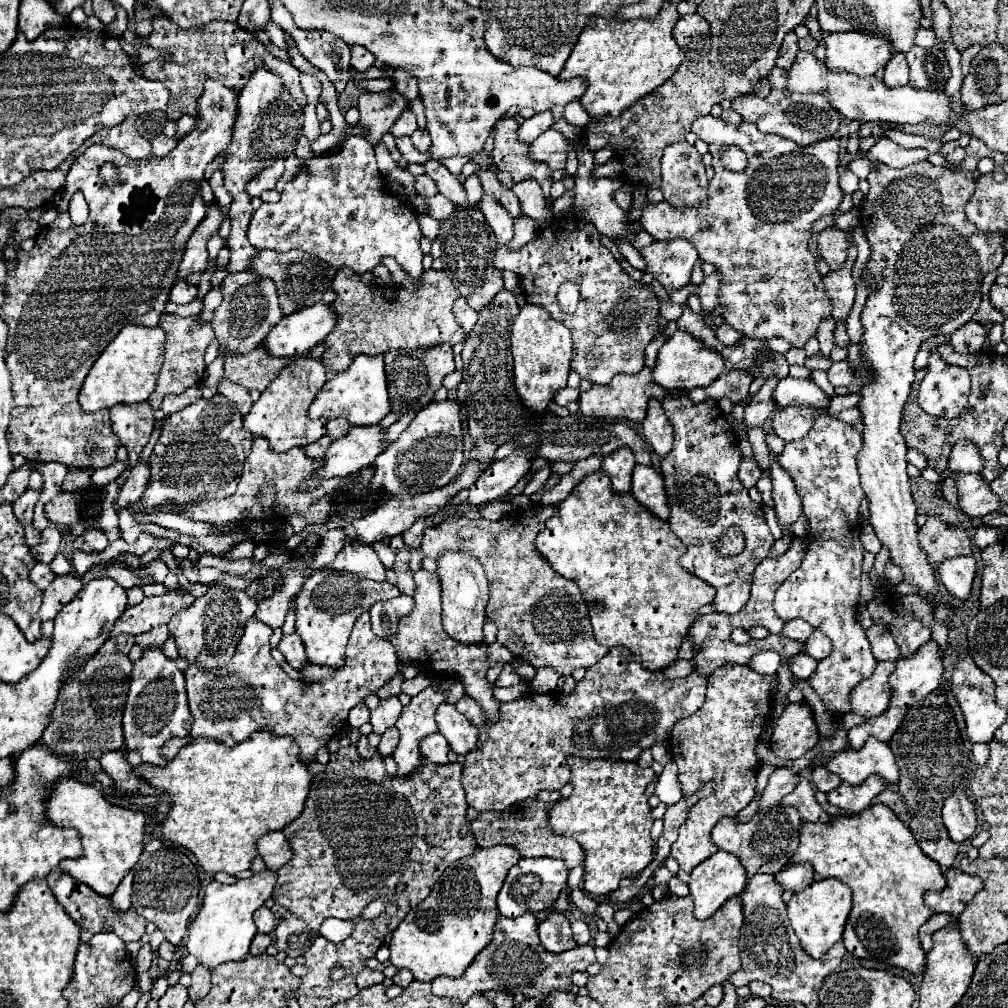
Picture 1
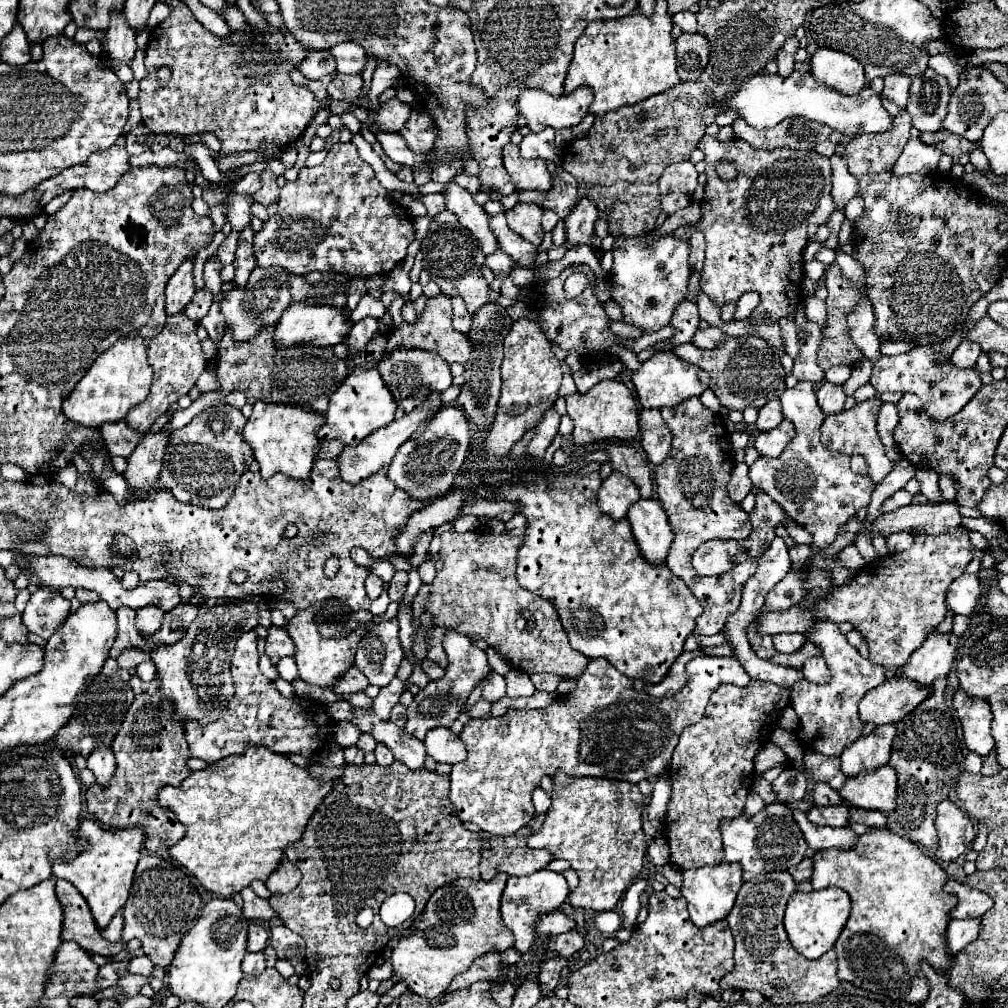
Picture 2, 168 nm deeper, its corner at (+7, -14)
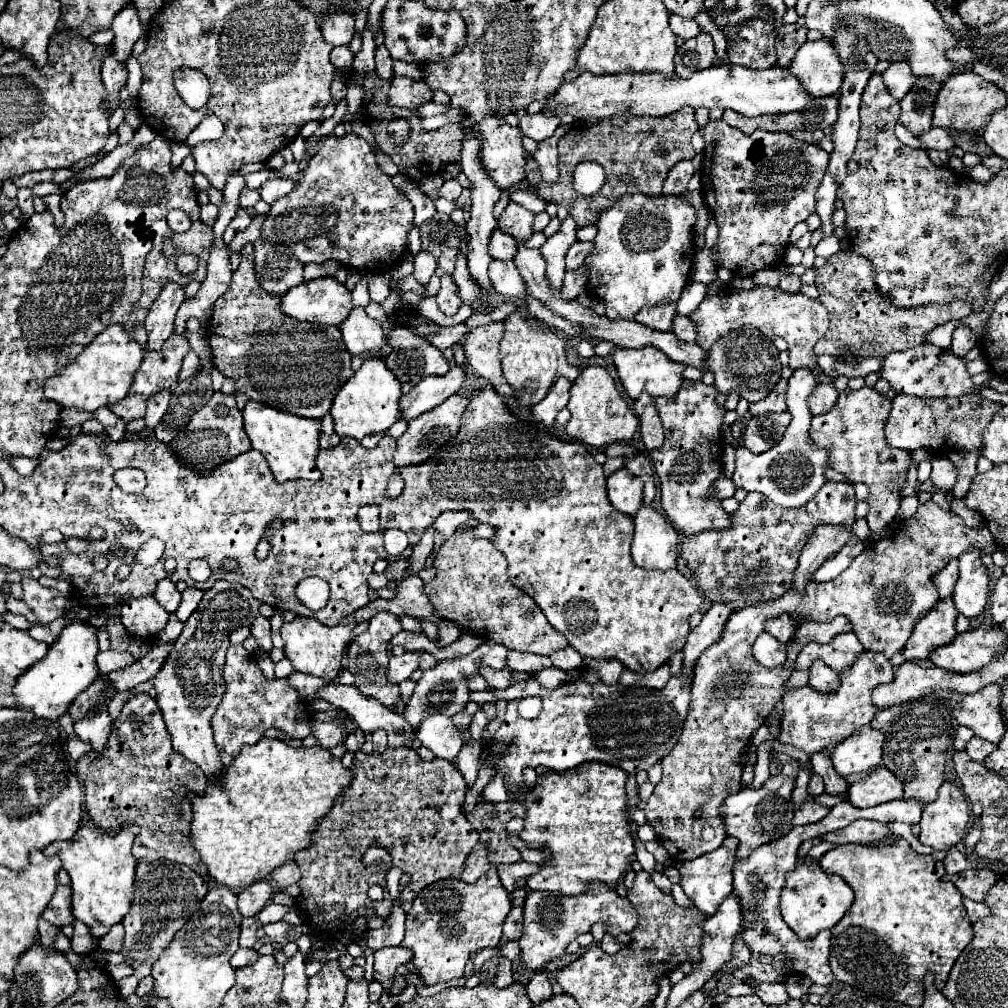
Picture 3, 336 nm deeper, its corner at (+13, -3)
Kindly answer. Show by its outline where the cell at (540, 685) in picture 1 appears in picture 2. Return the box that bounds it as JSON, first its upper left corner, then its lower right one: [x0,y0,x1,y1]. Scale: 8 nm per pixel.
[531,673,565,691]

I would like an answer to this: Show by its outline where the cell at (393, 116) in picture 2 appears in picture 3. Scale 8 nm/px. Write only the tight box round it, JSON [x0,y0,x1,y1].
[389,76,433,110]

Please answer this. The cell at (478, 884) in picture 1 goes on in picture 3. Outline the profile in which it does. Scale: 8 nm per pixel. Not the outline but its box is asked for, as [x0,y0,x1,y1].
[401,868,511,986]

